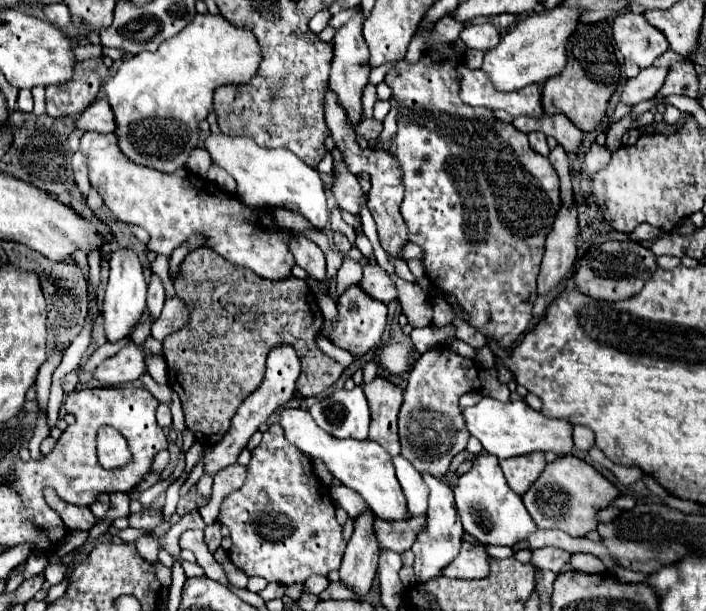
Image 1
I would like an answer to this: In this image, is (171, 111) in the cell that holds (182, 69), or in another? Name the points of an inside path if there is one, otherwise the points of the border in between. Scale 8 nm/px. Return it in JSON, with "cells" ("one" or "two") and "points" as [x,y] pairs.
{"cells":"one","points":[[168,105]]}

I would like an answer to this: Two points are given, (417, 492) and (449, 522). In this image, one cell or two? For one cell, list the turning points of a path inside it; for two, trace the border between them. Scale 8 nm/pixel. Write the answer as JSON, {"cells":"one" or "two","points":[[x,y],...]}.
{"cells":"two","points":[[422,474],[422,478],[425,480],[426,486],[428,486],[430,491],[429,507],[427,509],[426,514]]}

